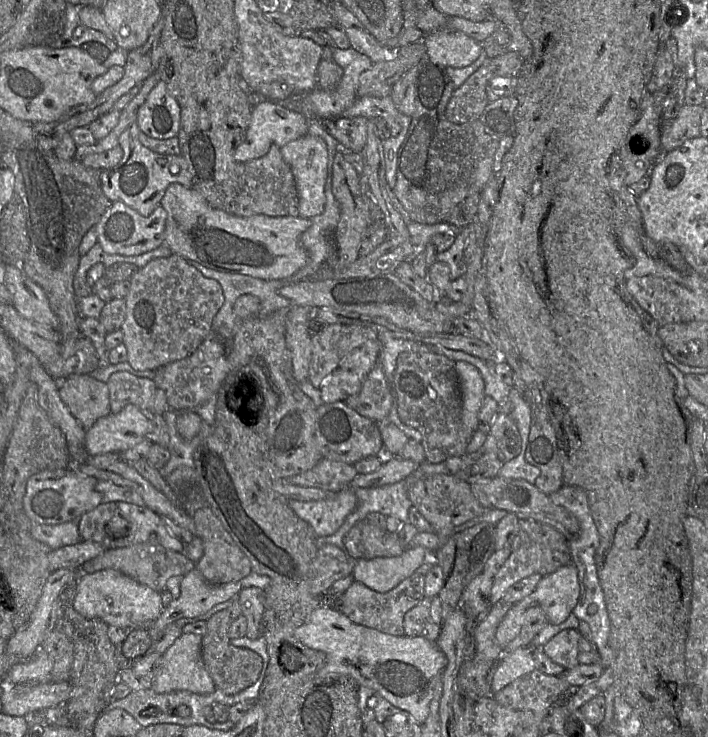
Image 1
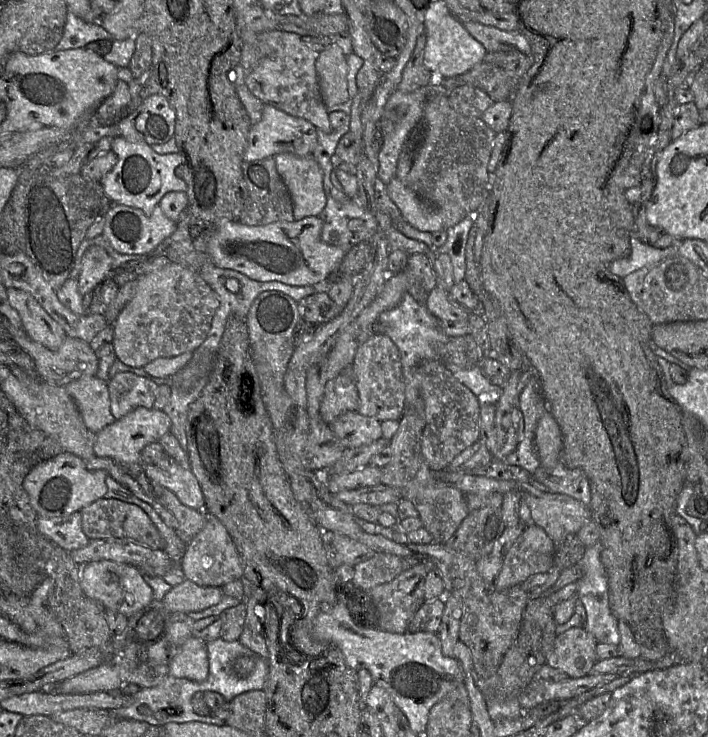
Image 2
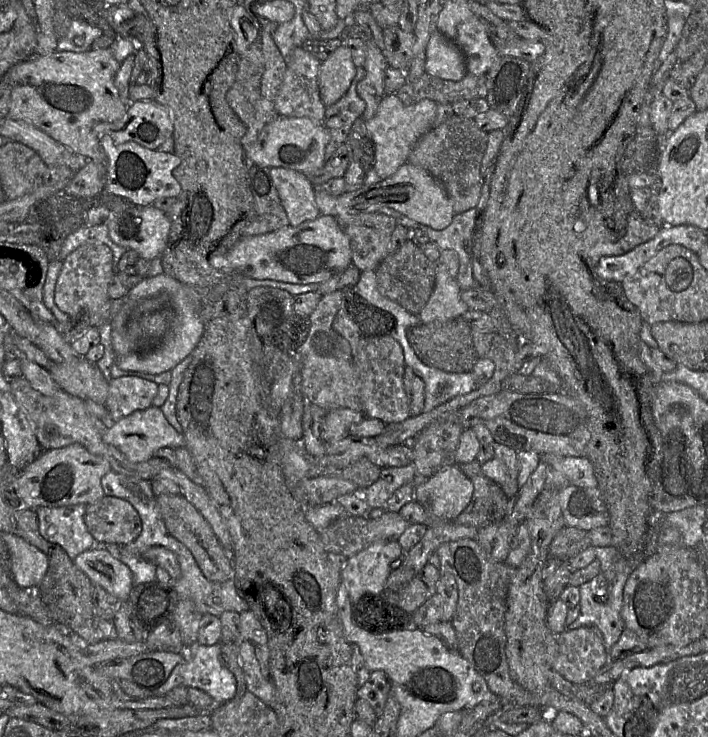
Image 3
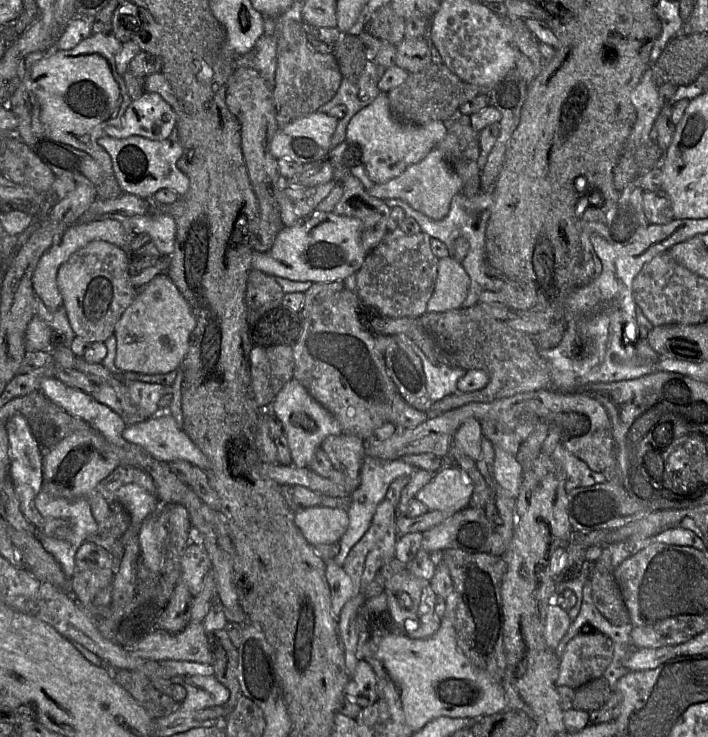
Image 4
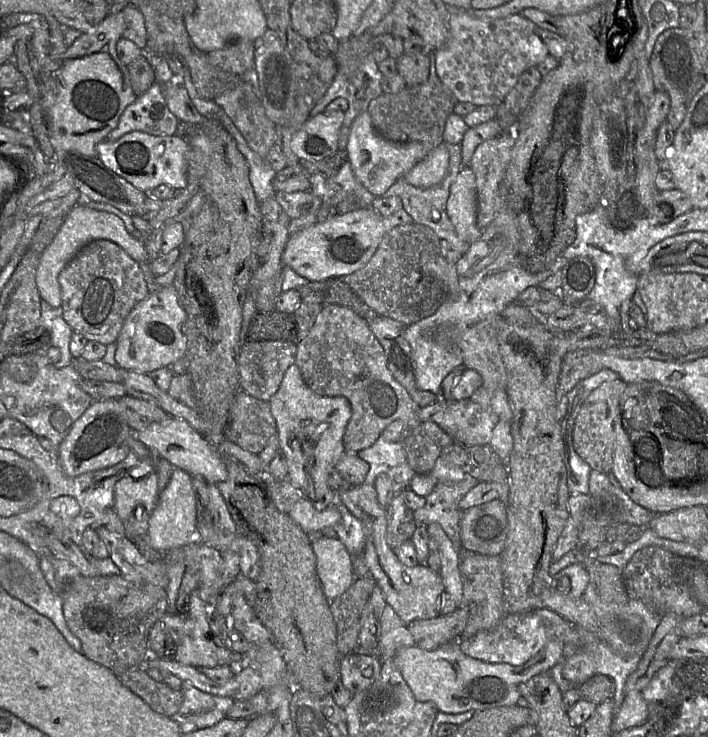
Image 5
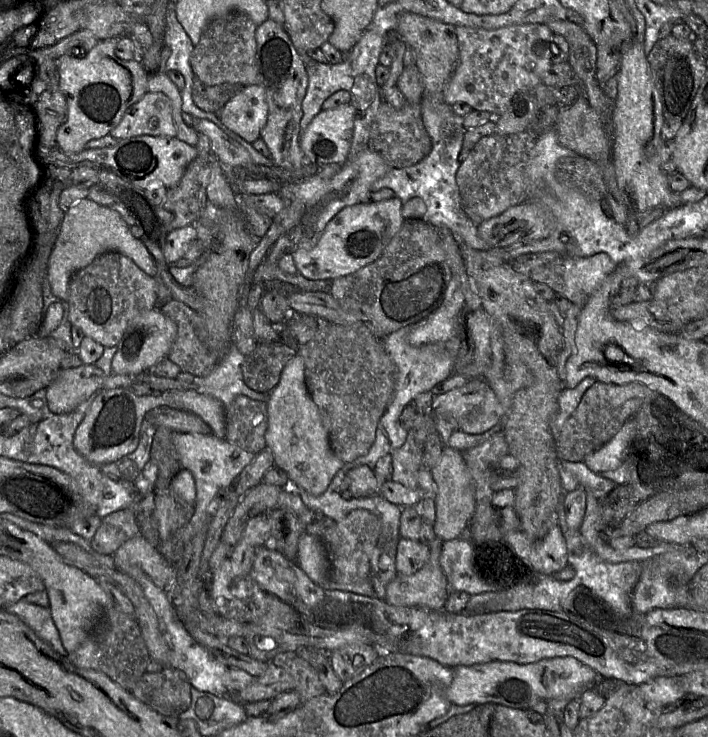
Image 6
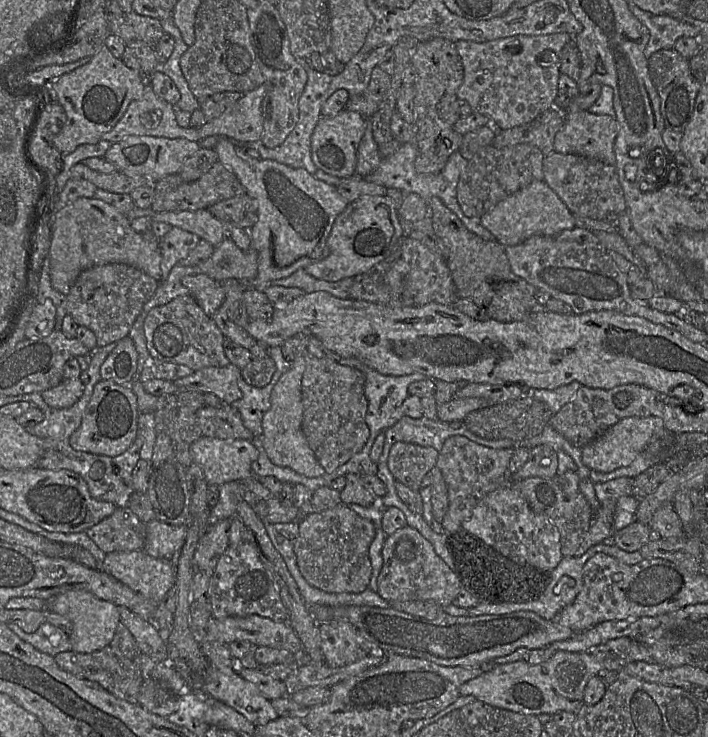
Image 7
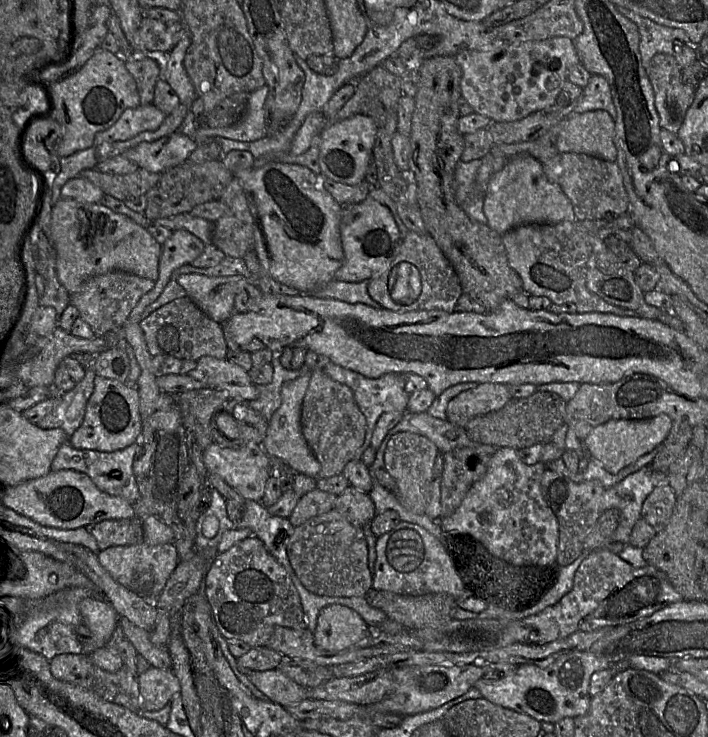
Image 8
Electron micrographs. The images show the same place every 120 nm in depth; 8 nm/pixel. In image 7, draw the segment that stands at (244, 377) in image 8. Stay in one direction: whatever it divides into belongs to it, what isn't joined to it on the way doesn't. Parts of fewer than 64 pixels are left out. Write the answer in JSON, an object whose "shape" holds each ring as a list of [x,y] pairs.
{"shape":[[[228,364],[198,369],[184,378],[176,378],[174,383],[180,391],[209,392],[217,396],[221,403],[231,404],[242,397],[238,386],[241,377],[241,370]]]}

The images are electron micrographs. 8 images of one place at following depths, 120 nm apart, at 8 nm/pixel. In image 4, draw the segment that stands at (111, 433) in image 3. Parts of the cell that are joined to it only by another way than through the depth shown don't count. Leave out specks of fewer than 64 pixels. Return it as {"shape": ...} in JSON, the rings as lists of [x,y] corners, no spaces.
{"shape":[[[167,412],[127,425],[122,436],[157,460],[167,463],[185,460],[205,472],[209,468],[208,457]]]}

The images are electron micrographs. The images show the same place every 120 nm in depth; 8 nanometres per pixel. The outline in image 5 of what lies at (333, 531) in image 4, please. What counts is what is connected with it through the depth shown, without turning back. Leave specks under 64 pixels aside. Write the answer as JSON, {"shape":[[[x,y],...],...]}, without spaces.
{"shape":[[[304,497],[298,500],[287,514],[307,534],[333,527],[341,519],[336,506],[318,510]]]}

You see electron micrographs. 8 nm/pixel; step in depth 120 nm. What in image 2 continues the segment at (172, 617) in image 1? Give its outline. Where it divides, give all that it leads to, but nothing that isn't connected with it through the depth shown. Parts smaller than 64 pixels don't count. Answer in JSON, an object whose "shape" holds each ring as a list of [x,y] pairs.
{"shape":[[[184,578],[184,580],[173,586],[170,591],[165,595],[161,602],[153,602],[159,609],[161,609],[162,618],[163,613],[175,613],[175,612],[199,612],[205,610],[211,606],[218,604],[225,594],[221,590],[221,587],[208,587],[208,586],[200,586],[196,583],[192,582]]]}

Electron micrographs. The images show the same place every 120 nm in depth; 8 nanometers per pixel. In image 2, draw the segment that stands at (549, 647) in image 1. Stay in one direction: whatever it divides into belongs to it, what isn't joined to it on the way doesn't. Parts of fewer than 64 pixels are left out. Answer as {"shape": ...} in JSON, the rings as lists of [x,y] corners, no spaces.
{"shape":[[[582,627],[570,628],[556,636],[546,664],[561,670],[569,678],[582,678],[598,661],[597,644],[595,637]]]}

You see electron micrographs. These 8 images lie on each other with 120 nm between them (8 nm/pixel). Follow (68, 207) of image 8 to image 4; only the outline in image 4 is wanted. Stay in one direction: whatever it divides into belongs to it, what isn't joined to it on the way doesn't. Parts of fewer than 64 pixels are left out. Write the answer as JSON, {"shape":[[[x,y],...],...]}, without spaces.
{"shape":[[[114,219],[97,220],[91,222],[77,221],[68,226],[41,256],[33,275],[33,288],[37,298],[44,302],[46,307],[54,312],[63,305],[63,297],[58,288],[57,276],[60,267],[76,251],[85,247],[92,241],[107,241],[120,248],[125,247],[125,230],[122,223]]]}

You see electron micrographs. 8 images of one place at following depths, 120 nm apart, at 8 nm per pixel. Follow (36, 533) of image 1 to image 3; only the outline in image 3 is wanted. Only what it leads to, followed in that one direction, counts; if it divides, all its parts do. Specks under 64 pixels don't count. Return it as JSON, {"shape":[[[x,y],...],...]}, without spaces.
{"shape":[[[87,505],[35,509],[40,535],[45,540],[61,546],[73,561],[97,543],[85,524]]]}

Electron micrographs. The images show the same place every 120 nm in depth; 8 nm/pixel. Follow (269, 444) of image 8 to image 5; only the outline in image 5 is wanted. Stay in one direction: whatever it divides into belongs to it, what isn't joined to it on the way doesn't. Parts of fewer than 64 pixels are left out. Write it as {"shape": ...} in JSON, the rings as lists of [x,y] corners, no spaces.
{"shape":[[[294,363],[287,369],[269,404],[276,421],[279,451],[287,461],[287,479],[316,509],[323,510],[334,506],[336,492],[329,487],[327,475],[345,453],[343,436],[351,417],[348,400],[344,397],[324,397],[314,393]]]}

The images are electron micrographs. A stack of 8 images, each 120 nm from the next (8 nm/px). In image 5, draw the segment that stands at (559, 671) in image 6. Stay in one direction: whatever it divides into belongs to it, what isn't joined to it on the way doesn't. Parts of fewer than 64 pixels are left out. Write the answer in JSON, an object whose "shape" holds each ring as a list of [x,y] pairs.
{"shape":[[[454,639],[434,650],[402,647],[394,653],[393,660],[417,701],[433,702],[438,711],[459,714],[516,705],[521,699],[519,684],[538,674],[550,672],[562,659],[563,647],[562,641],[551,640],[526,663],[515,666],[471,658],[462,652],[459,640]]]}

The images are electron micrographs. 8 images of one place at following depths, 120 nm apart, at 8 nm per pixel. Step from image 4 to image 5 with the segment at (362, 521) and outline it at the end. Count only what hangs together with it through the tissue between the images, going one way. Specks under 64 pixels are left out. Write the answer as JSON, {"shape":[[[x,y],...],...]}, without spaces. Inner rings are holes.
{"shape":[[[381,436],[370,447],[357,452],[357,455],[369,465],[363,482],[365,485],[374,485],[378,475],[407,462],[402,444],[389,442]],[[336,495],[336,502],[334,503],[334,506],[336,506],[341,514],[341,519],[340,521],[335,524],[332,529],[334,529],[338,536],[339,536],[339,541],[344,545],[344,547],[347,549],[348,553],[352,557],[352,565],[353,565],[353,559],[354,557],[361,555],[363,552],[364,548],[364,530],[363,530],[363,525],[357,519],[342,503],[340,503],[337,500],[337,495]]]}

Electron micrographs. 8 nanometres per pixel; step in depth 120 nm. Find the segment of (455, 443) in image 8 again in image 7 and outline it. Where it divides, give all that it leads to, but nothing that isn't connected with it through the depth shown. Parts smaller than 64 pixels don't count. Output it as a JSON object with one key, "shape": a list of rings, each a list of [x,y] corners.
{"shape":[[[403,416],[395,425],[385,431],[386,449],[396,442],[408,442],[426,447],[433,447],[437,451],[443,448],[445,441],[452,436],[463,436],[469,440],[493,449],[515,447],[510,439],[484,439],[470,432],[464,422],[443,422],[427,417],[411,418]]]}

